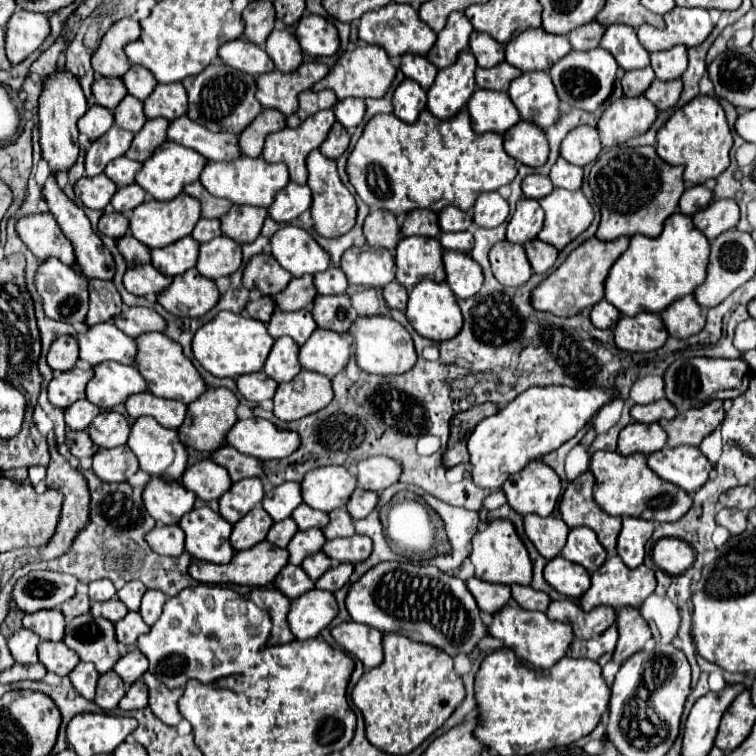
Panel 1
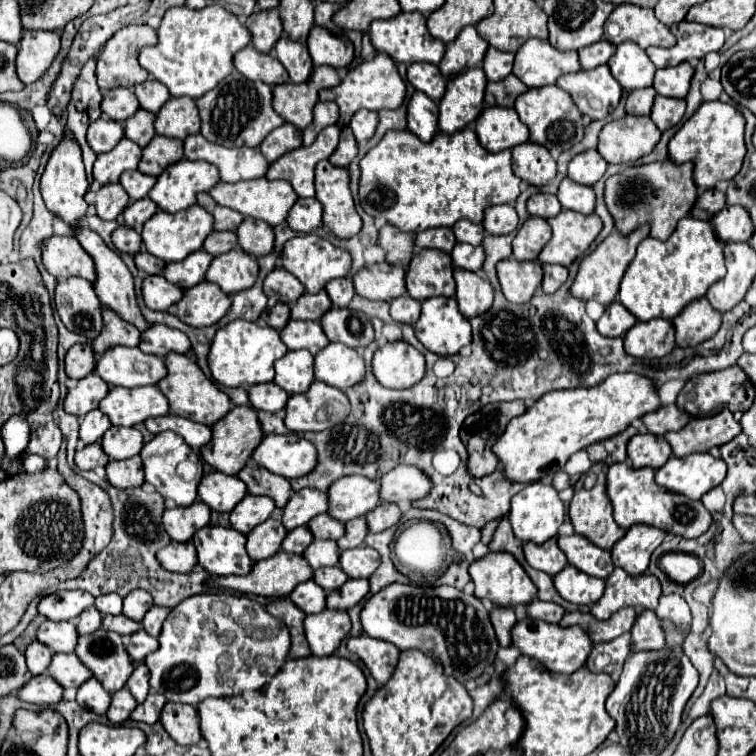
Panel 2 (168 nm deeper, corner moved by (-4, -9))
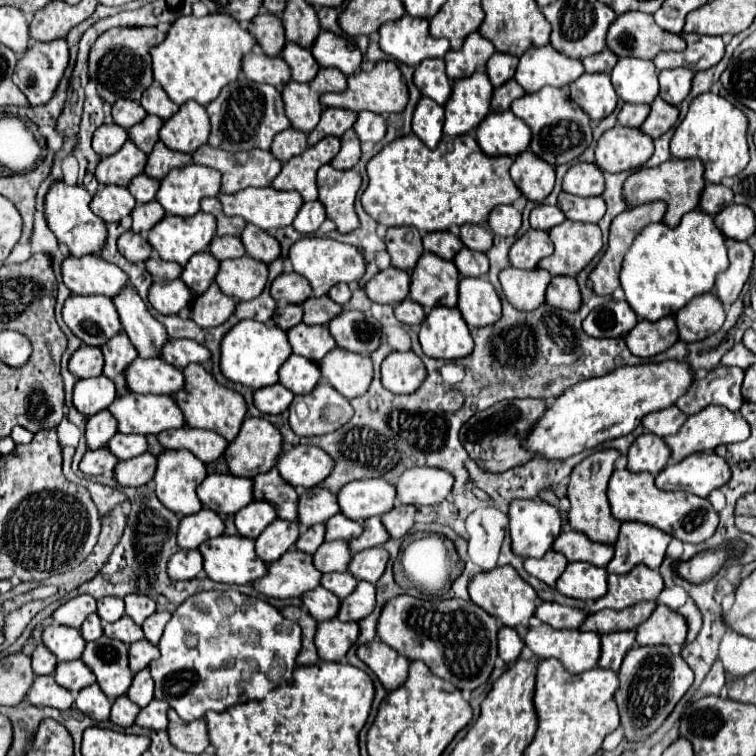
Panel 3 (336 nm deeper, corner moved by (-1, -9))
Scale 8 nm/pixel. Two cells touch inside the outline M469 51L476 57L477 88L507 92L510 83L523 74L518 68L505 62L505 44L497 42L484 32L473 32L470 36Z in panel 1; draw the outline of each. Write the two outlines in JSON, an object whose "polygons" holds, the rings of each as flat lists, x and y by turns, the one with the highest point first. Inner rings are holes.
{"polygons":[[[473,32,470,36,469,51,476,57,479,68,492,68,505,61,505,44,497,42,484,32]],[[502,61,501,64,492,68,479,68,475,71,475,82,477,88,491,90,495,92,507,92,510,83,519,78,523,74,522,71]]]}

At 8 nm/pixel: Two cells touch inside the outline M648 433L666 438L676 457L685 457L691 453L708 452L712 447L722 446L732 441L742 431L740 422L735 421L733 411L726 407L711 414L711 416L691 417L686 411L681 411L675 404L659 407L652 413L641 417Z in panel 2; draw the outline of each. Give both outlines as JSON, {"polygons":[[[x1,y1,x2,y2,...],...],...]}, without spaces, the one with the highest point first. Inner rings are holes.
{"polygons":[[[675,404,659,407,652,413,641,417,648,433,664,436,668,432,680,431,691,419,686,411,681,411]],[[726,407,711,416,691,417,680,431,668,432,663,437,676,457,691,453,708,452,712,447,732,441,742,431,740,422,735,421,733,411]]]}

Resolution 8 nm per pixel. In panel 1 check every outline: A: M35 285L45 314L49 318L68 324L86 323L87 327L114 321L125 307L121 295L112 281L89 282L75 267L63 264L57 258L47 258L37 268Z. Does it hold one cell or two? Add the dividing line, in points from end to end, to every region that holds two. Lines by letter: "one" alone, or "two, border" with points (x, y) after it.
A: two, border (90, 282), (87, 285), (88, 310), (85, 320)

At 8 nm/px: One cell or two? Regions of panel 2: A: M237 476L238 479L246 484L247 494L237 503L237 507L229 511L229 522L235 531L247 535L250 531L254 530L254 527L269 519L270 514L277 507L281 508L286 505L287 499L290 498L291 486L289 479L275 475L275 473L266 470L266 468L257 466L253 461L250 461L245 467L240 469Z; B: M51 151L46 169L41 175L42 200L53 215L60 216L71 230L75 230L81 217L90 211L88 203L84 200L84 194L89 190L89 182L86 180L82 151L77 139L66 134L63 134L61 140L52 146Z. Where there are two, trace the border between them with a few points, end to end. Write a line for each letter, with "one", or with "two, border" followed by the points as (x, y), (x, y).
A: two, border (247, 494), (267, 495), (277, 506)
B: one

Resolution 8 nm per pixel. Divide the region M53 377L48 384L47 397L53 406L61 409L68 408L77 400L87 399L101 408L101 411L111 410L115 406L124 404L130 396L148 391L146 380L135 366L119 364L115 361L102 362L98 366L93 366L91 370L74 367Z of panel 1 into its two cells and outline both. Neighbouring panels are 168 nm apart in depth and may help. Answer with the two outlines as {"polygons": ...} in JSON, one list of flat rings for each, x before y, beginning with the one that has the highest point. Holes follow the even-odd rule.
{"polygons":[[[107,361,93,366,93,372,94,377,87,383,85,399,101,411,111,410,124,404,130,396,148,391,146,380,135,366]],[[72,368,53,376,48,384,47,397,57,408,66,409,80,399,85,399,87,383,94,377,93,369]]]}

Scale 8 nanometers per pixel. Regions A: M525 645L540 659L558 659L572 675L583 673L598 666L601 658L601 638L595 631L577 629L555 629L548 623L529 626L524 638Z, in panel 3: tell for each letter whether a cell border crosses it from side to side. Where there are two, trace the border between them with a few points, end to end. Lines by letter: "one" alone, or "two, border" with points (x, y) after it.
A: one

